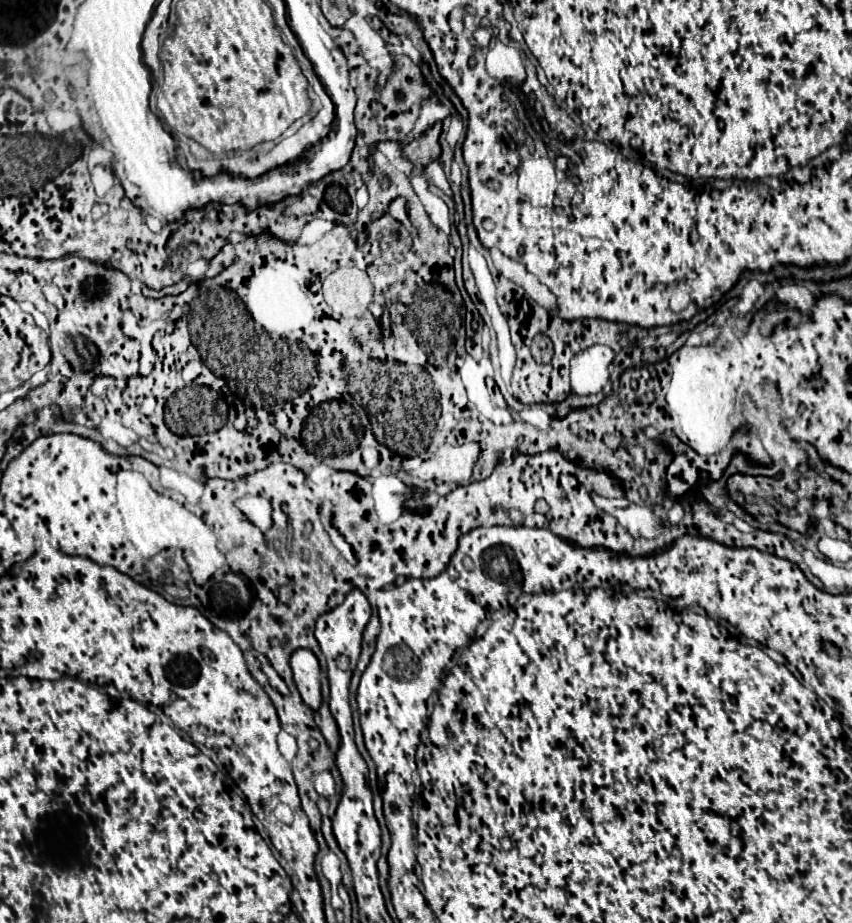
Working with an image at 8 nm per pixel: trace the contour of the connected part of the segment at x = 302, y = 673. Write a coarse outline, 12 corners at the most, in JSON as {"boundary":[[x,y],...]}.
{"boundary":[[311,649],[291,655],[291,669],[305,705],[321,705],[319,661]]}

